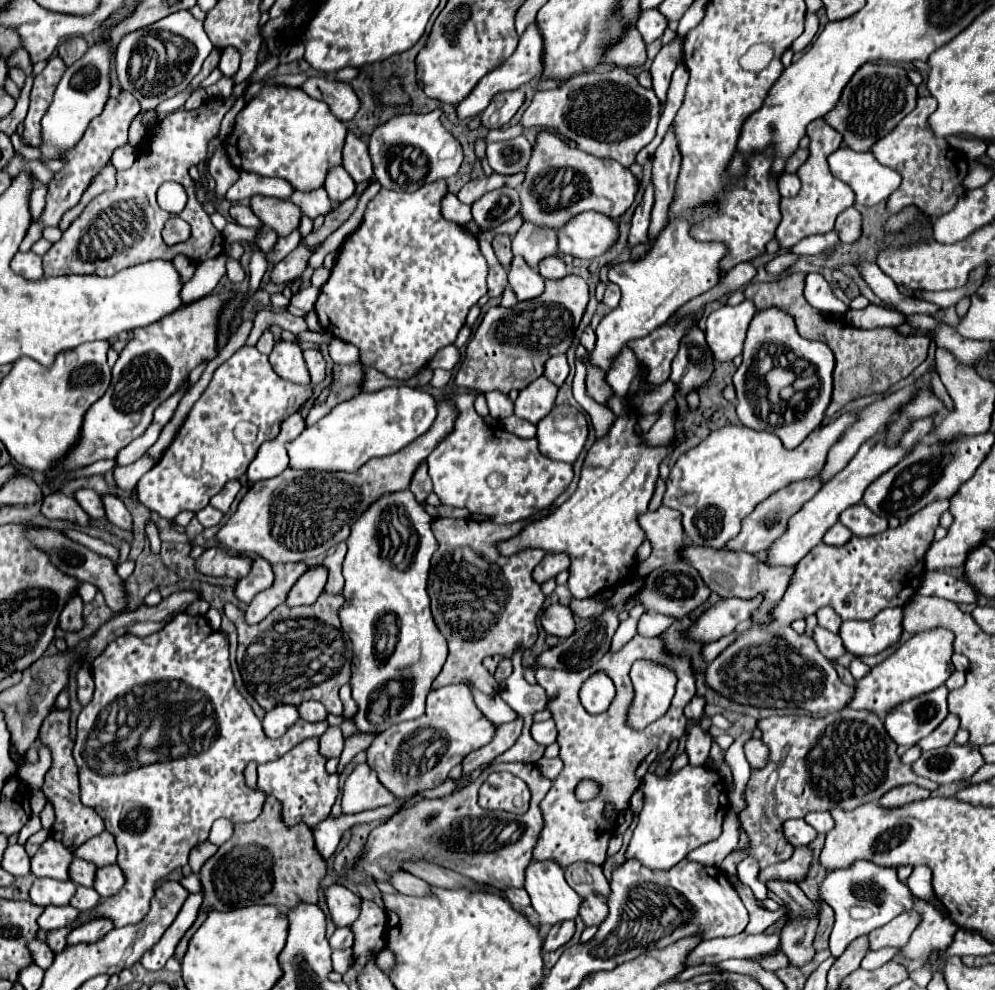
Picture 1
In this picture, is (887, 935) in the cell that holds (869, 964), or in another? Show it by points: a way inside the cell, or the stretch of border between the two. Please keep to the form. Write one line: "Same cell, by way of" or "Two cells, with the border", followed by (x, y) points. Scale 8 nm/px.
Two cells, with the border (869, 951), (881, 950), (885, 947), (894, 947), (901, 949)

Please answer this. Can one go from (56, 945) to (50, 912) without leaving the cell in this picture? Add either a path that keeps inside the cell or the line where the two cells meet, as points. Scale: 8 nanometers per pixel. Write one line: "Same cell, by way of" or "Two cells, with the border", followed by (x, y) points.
Two cells, with the border (49, 932), (52, 930), (59, 930), (60, 928), (65, 928), (66, 926), (71, 926), (74, 922), (79, 921)

